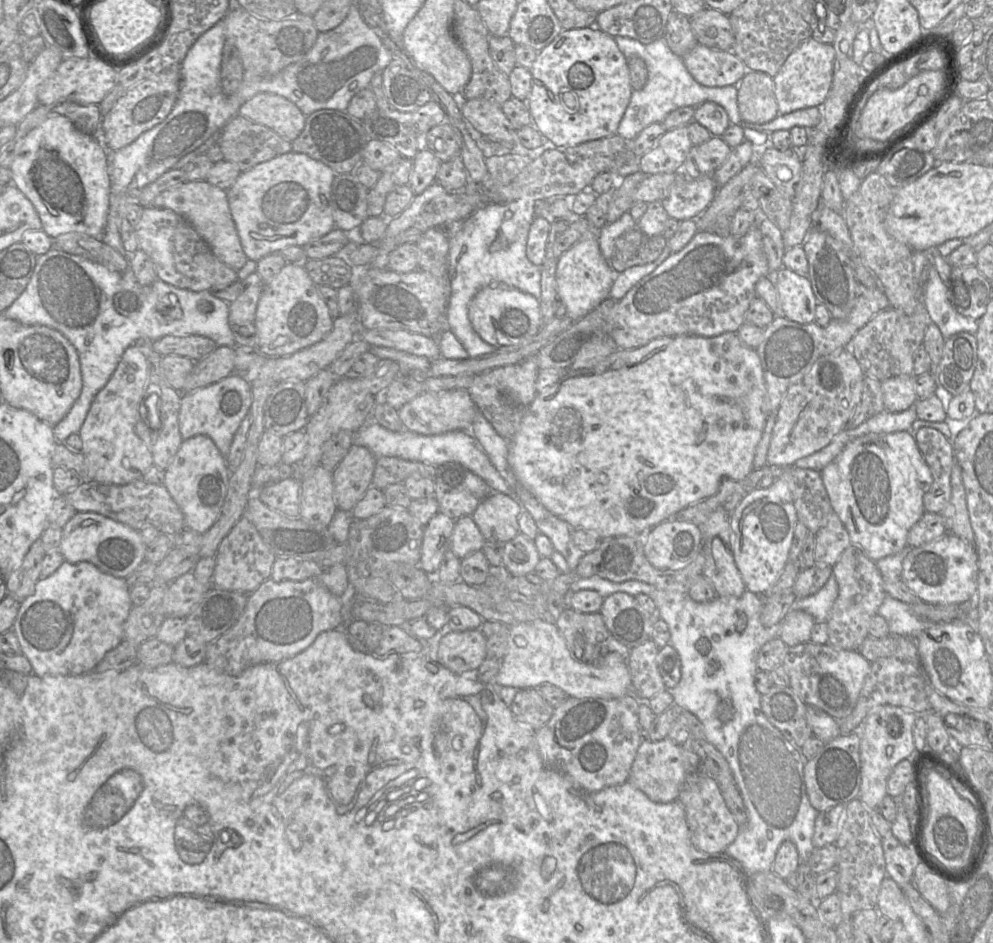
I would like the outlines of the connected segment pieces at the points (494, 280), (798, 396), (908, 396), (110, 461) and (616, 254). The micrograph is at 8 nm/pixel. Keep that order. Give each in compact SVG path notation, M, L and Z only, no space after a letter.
M533 199L487 203L461 222L447 226L448 274L451 284L446 310L447 329L453 332L471 358L496 349L473 329L468 316L469 303L480 289L506 286L527 292L537 300L541 296L541 266L532 264L526 256L529 228L535 218L535 204Z
M847 348L815 361L811 369L788 388L780 403L767 464L791 466L798 459L826 447L846 428L853 411L861 402L864 377L858 361Z
M899 375L881 382L884 409L898 413L914 406L917 401L914 375Z
M133 345L129 346L124 351L124 353L121 357L121 360L120 360L118 366L116 367L114 373L112 374L110 380L108 381L108 383L95 396L95 398L91 404L91 407L88 411L88 414L85 418L85 421L84 421L80 431L78 432L78 435L80 436L80 438L82 440L82 444L83 444L81 452L84 455L85 466L86 466L87 480L83 480L83 481L92 481L92 482L98 482L98 483L102 483L102 484L116 484L116 485L128 484L128 483L135 481L137 479L141 479L143 474L147 471L147 469L149 469L149 467L154 465L153 457L152 457L152 454L151 454L148 446L135 432L135 426L136 426L137 422L139 421L139 419L141 418L140 417L140 403L143 399L144 392L145 392L145 389L148 384L148 379L149 379L149 365L148 365L148 361L147 361L145 354L143 353L143 351L139 347L133 346Z
M634 228L619 236L614 244L610 265L617 274L630 267L655 261L667 240L663 235L648 236Z

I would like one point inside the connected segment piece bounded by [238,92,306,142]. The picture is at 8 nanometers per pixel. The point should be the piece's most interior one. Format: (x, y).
(274, 111)

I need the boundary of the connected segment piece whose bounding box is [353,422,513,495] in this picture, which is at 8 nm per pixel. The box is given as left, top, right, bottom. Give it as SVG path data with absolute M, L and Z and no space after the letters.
M370 422L353 434L353 443L368 448L375 458L383 456L398 457L423 462L434 467L446 462L458 462L481 477L490 486L492 492L513 495L511 488L490 461L479 441L469 431L454 430L438 435L423 435L407 429L391 431L377 422Z

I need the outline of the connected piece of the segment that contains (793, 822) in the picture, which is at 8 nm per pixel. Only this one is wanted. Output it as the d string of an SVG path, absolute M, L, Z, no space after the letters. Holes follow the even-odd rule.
M599 576L579 579L578 581L575 581L571 584L570 592L577 592L580 590L595 590L604 598L616 592L625 592L632 596L636 596L638 594L647 594L653 599L655 605L657 606L657 615L667 623L671 634L670 644L677 650L681 659L681 679L674 688L668 689L673 696L674 704L694 714L701 721L704 726L705 739L709 743L713 744L727 760L729 767L732 771L735 783L741 793L743 803L747 809L748 821L745 826L741 826L741 829L736 839L726 848L725 853L730 857L736 859L742 865L748 875L752 875L758 872L772 872L772 866L779 847L784 841L791 841L795 844L797 848L800 864L807 863L810 855L815 849L812 843L812 837L814 834L815 819L819 813L811 805L806 792L804 767L808 759L802 754L800 748L796 747L790 741L788 741L782 735L782 733L768 721L761 709L761 694L757 691L755 687L755 675L758 672L756 664L757 654L760 648L766 642L771 639L778 638L781 632L781 623L777 623L770 627L766 627L761 623L760 615L764 606L763 595L759 595L757 593L745 590L745 592L740 597L717 596L712 601L701 603L693 600L689 594L677 591L658 589L654 585L645 583L643 581L629 580L625 582L612 582ZM744 616L746 616L747 618L747 625L743 631L738 632L738 620L740 617Z

